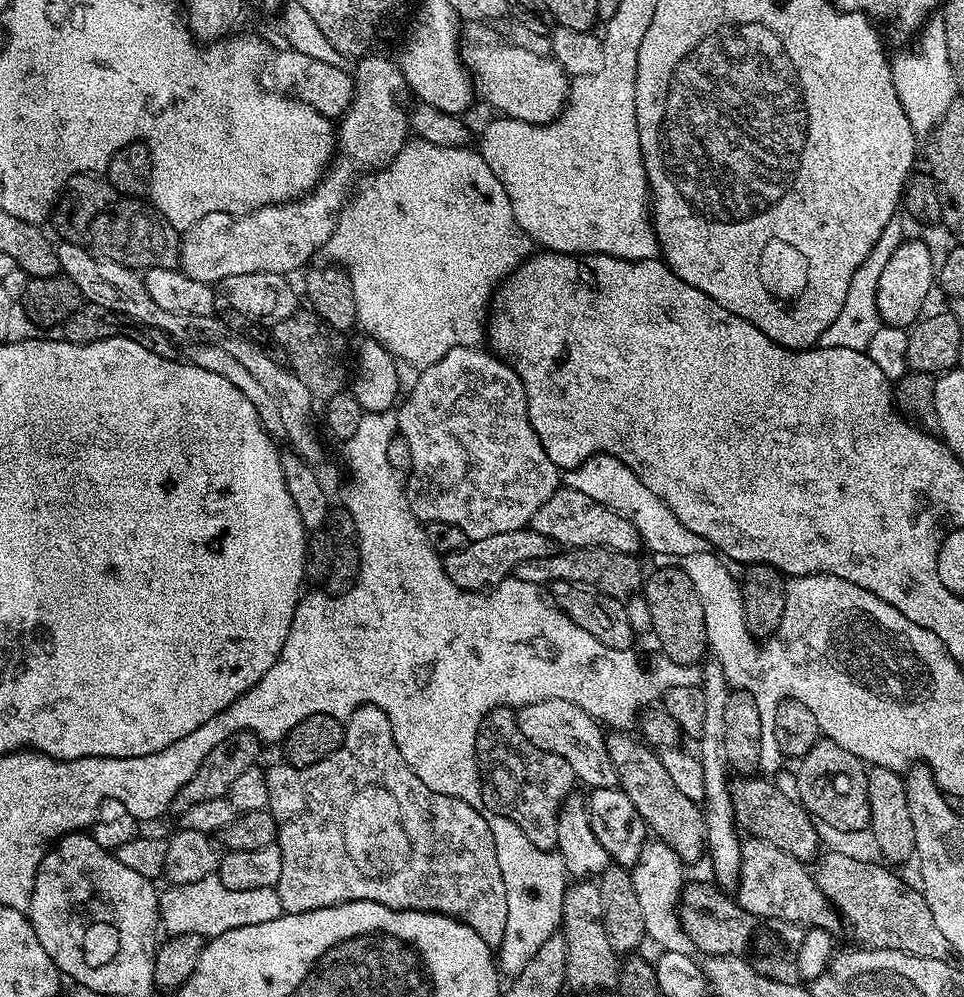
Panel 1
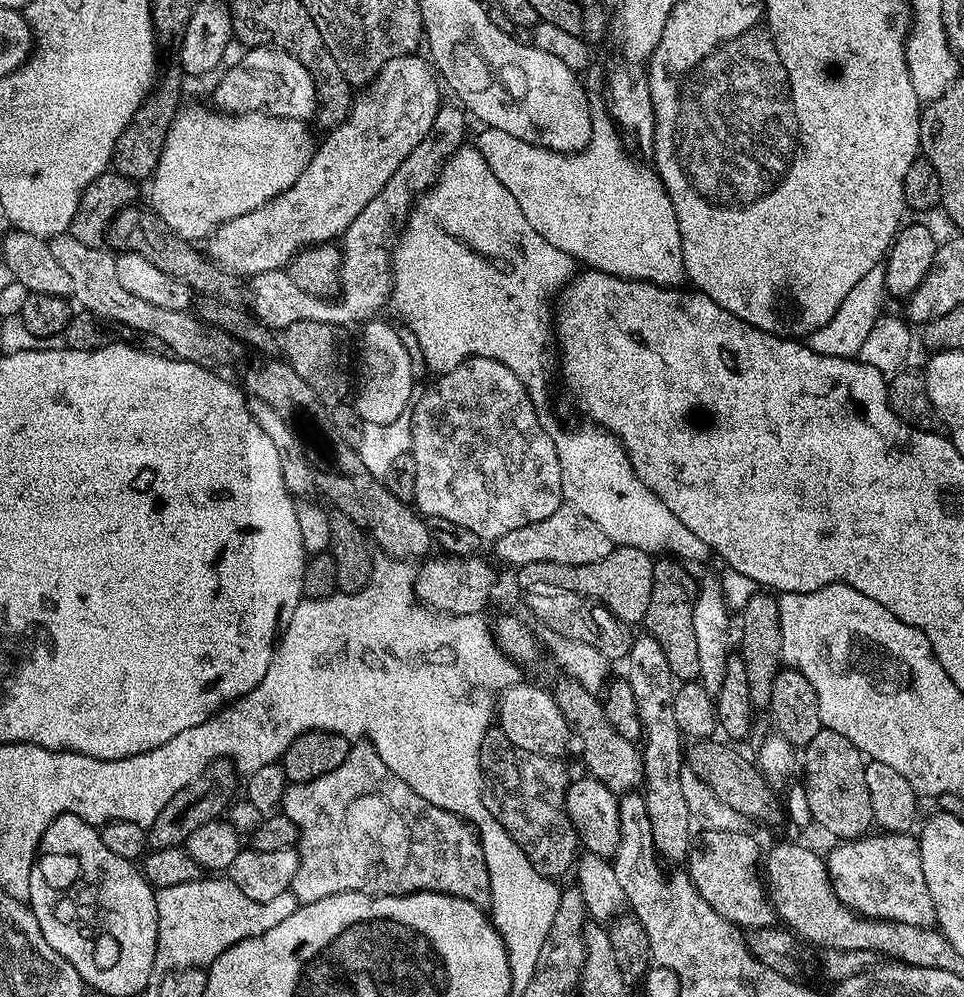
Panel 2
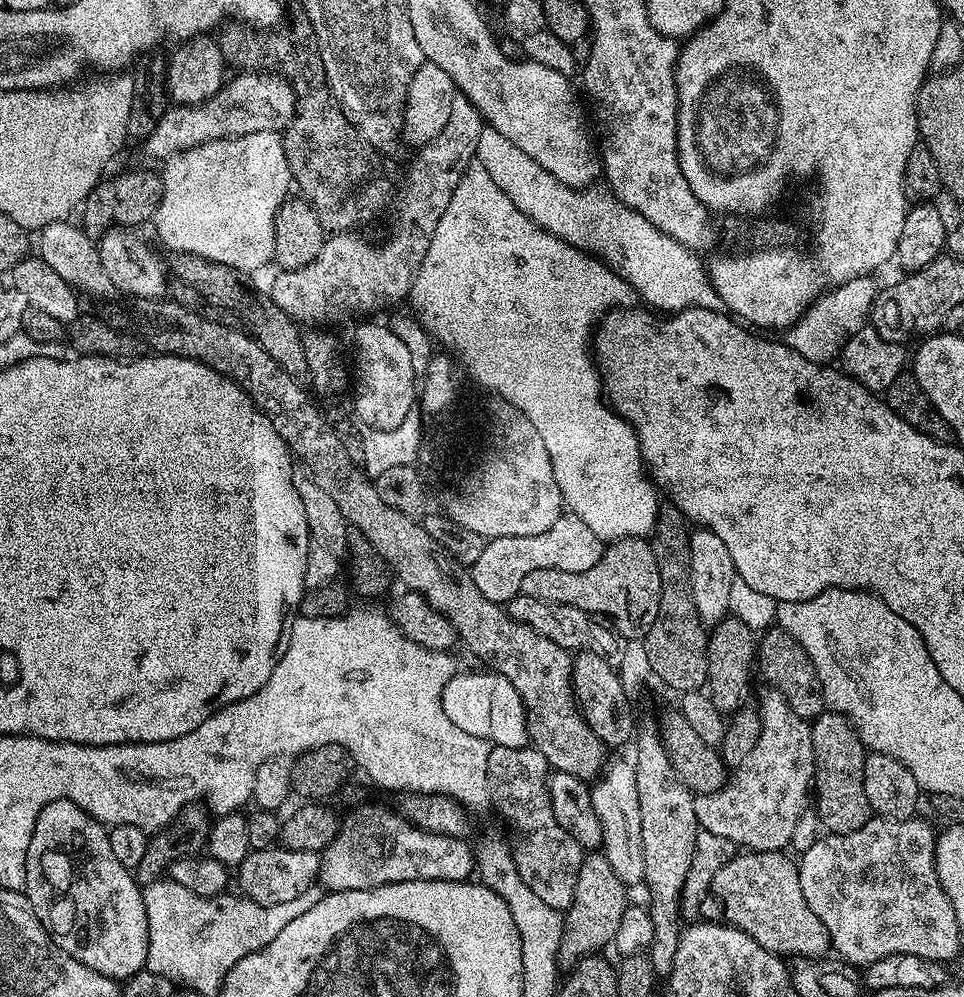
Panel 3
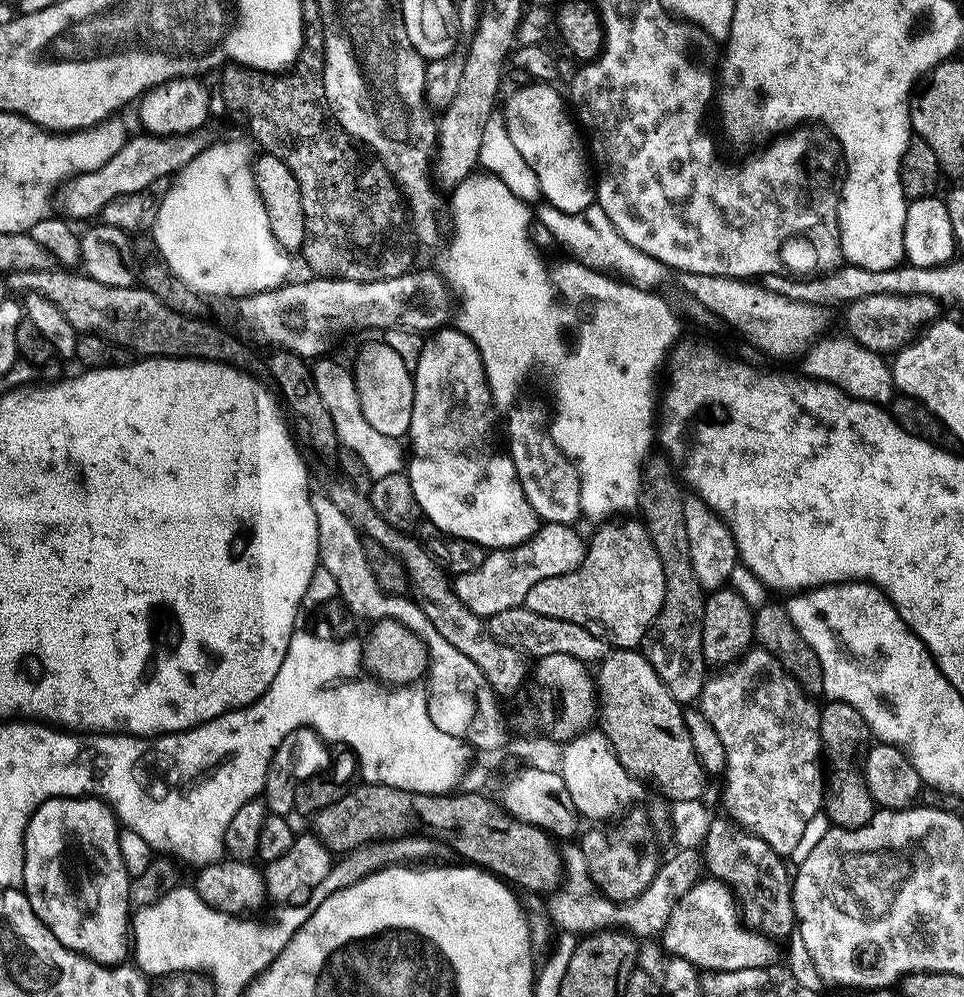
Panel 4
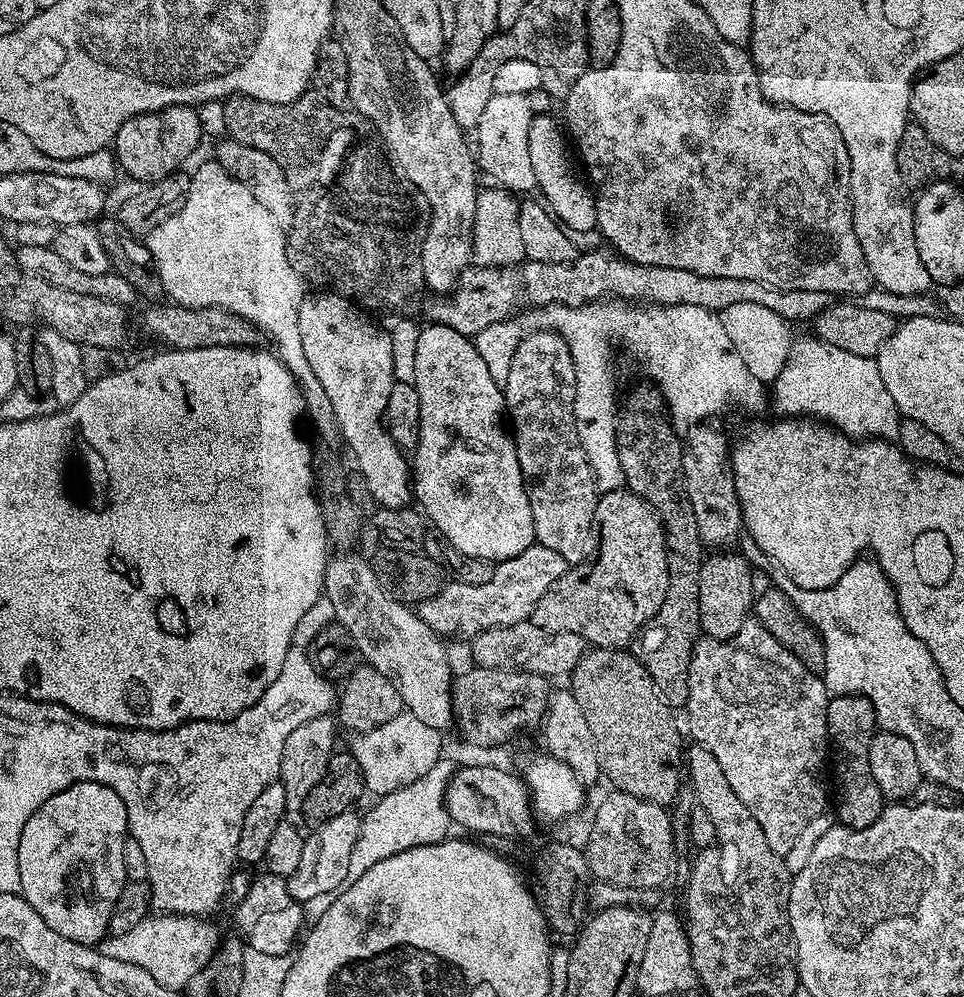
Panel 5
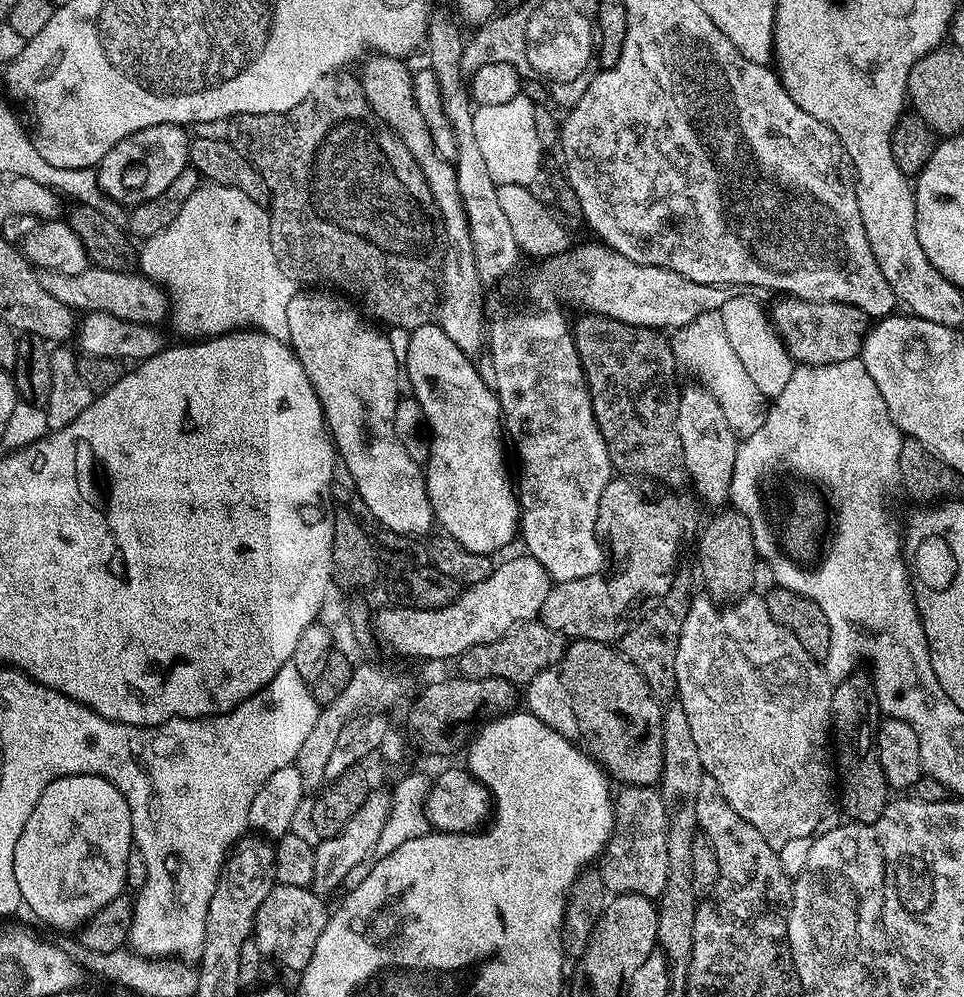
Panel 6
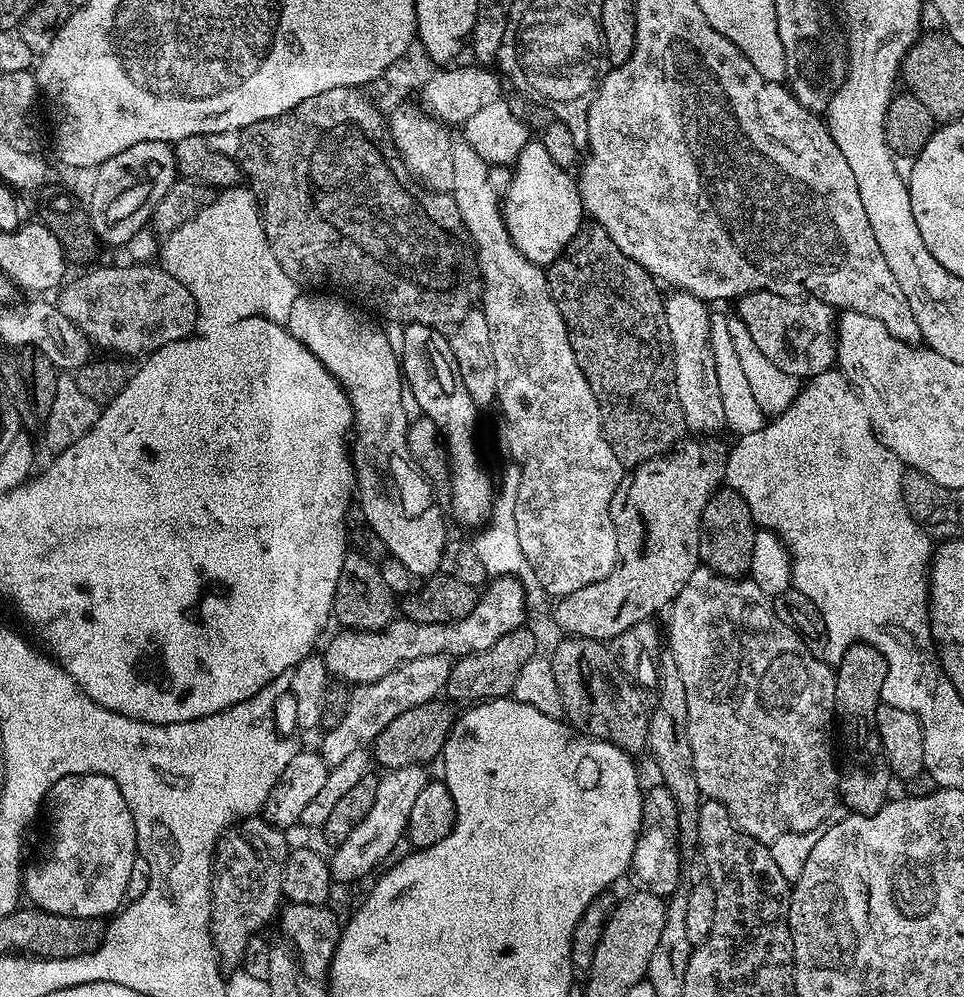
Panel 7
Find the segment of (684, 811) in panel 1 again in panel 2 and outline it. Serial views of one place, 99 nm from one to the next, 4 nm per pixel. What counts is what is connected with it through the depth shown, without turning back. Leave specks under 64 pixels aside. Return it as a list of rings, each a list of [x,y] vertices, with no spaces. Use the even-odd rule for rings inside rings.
[[[560,678],[554,687],[556,704],[566,718],[571,735],[580,743],[580,756],[584,759],[587,775],[602,782],[609,790],[623,794],[639,789],[644,782],[644,764],[641,749],[627,740],[610,724],[603,703],[588,692],[577,680]]]

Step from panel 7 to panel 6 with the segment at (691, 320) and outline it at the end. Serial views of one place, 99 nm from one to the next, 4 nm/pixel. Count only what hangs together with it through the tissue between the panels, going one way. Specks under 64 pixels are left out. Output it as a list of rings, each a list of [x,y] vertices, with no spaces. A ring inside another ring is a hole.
[[[692,382],[692,385],[685,385],[681,389],[676,425],[678,438],[682,438],[682,456],[686,458],[691,487],[696,487],[701,502],[709,504],[712,510],[723,509],[728,504],[738,438],[730,430],[730,422],[726,422],[722,406],[718,406],[718,402],[703,385]]]

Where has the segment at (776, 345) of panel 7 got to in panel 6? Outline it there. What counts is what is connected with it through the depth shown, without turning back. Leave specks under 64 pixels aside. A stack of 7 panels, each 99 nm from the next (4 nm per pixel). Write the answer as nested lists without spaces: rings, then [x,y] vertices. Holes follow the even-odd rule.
[[[795,298],[777,299],[772,306],[772,327],[776,329],[785,350],[797,365],[846,362],[859,357],[860,349],[864,347],[864,337],[870,327],[870,318],[858,306]]]

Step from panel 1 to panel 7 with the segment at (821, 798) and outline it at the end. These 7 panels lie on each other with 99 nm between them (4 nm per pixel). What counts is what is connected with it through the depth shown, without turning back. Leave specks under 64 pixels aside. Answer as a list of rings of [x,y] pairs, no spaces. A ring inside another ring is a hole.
[[[852,644],[849,646],[846,654],[842,654],[842,658],[834,668],[836,673],[836,689],[834,690],[834,698],[836,699],[835,719],[838,721],[839,739],[840,736],[844,739],[844,756],[842,752],[842,763],[839,765],[840,790],[838,796],[842,804],[848,807],[847,811],[857,816],[873,816],[883,804],[887,804],[890,799],[888,787],[894,783],[894,777],[888,769],[886,754],[882,750],[882,742],[876,729],[876,711],[882,703],[884,695],[882,682],[886,682],[887,669],[886,658],[877,648],[869,644]]]

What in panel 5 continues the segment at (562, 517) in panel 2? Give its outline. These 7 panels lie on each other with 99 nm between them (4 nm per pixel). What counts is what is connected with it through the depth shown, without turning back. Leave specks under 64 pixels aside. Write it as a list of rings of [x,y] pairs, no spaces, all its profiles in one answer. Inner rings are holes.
[[[534,543],[522,550],[522,554],[499,561],[490,582],[482,582],[482,586],[445,583],[437,596],[423,600],[418,611],[422,622],[426,622],[426,626],[430,626],[437,636],[449,638],[464,635],[465,638],[471,638],[491,628],[510,626],[529,619],[538,598],[542,598],[542,594],[546,594],[546,590],[550,590],[550,586],[554,586],[554,582],[558,582],[558,578],[562,578],[569,567],[558,550]]]

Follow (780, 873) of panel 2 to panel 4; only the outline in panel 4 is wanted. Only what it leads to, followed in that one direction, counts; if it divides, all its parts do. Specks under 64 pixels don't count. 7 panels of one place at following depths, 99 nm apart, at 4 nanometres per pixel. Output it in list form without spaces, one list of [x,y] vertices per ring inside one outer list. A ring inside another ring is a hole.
[[[702,878],[682,895],[669,921],[658,936],[667,955],[688,960],[693,966],[705,964],[712,972],[737,972],[742,968],[771,968],[776,948],[771,939],[742,926],[731,891],[720,881]]]

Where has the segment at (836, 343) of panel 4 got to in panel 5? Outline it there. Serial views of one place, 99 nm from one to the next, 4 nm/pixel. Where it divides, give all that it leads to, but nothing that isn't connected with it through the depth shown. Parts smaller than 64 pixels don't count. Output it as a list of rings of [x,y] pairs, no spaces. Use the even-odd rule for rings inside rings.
[[[815,334],[793,339],[792,348],[781,373],[770,384],[770,404],[784,418],[823,418],[837,432],[853,438],[896,438],[900,435],[901,414],[896,408],[882,374],[878,374],[875,359],[862,354],[850,354]]]

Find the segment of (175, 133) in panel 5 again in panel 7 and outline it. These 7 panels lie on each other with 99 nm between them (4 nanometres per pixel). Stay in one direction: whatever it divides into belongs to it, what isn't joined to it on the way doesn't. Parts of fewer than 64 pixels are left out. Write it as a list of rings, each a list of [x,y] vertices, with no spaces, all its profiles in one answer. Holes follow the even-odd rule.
[[[151,140],[150,142],[138,142],[138,146],[130,146],[122,150],[122,154],[114,154],[105,164],[95,169],[96,181],[92,184],[92,204],[90,203],[90,215],[92,229],[96,231],[97,241],[104,244],[128,244],[140,232],[140,227],[147,225],[152,218],[154,206],[162,202],[166,190],[176,183],[178,173],[176,159],[172,153],[173,145],[167,140]]]

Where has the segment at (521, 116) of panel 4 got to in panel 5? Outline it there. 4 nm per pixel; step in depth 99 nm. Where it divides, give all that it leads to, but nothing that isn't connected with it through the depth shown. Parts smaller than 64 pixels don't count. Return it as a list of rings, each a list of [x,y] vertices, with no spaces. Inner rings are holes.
[[[533,115],[528,141],[530,142],[530,166],[534,166],[536,188],[544,195],[543,203],[569,233],[596,232],[596,197],[589,181],[581,173],[581,177],[576,173],[576,168],[572,165],[573,153],[570,151],[569,137],[565,129],[559,123],[557,124],[548,116]]]

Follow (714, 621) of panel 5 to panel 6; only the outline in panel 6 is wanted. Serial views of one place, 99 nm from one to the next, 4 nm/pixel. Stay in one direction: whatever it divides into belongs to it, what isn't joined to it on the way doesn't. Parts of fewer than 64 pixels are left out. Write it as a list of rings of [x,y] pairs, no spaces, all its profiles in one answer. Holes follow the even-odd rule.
[[[720,510],[704,528],[700,541],[696,544],[696,564],[700,567],[700,576],[704,579],[707,595],[717,602],[735,602],[741,596],[752,592],[754,566],[758,562],[754,550],[754,538],[750,526],[740,512]]]

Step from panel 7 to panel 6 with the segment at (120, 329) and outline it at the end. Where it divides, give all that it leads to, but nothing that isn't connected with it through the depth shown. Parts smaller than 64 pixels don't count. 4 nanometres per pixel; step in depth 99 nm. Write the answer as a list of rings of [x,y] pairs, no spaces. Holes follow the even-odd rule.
[[[89,266],[82,274],[62,274],[44,272],[42,283],[46,291],[54,294],[58,302],[81,313],[105,312],[114,318],[122,318],[135,324],[163,325],[163,320],[170,316],[170,296],[155,280],[136,270],[115,272],[105,268]]]

